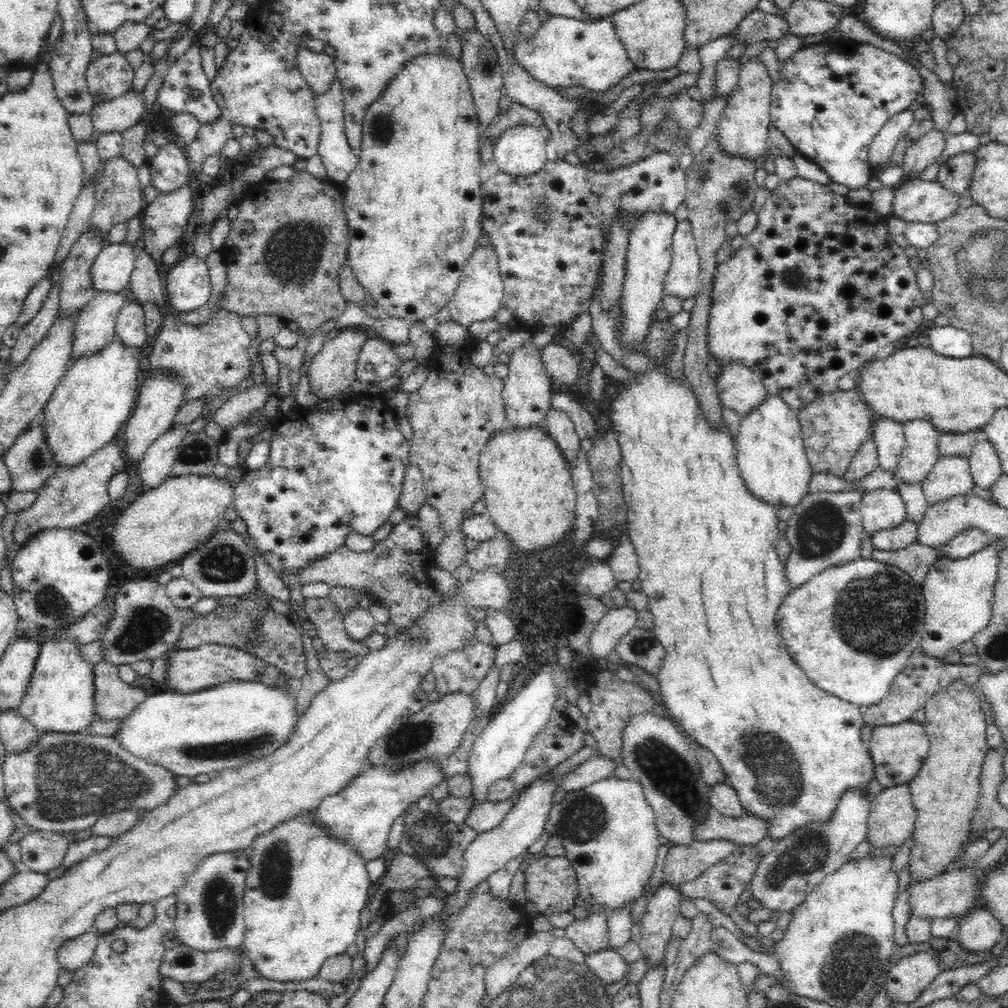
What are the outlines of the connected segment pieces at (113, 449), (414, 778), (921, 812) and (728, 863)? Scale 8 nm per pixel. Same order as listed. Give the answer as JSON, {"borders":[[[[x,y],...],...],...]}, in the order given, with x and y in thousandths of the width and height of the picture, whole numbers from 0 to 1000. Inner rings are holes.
{"borders":[[[[119,432],[103,439],[99,446],[95,446],[91,452],[81,456],[79,460],[73,460],[73,462],[59,460],[56,468],[35,486],[36,494],[32,502],[17,508],[17,518],[13,526],[15,540],[22,542],[30,533],[45,524],[75,525],[91,516],[109,498],[107,476],[113,470],[125,467],[126,464],[124,444]]],[[[423,752],[396,763],[365,757],[337,786],[321,792],[312,806],[330,829],[347,835],[364,855],[375,852],[383,843],[386,824],[393,813],[420,792],[439,788],[444,773],[439,761],[435,755]]],[[[946,674],[916,700],[918,704],[916,721],[919,725],[922,745],[915,762],[901,777],[911,810],[906,824],[908,837],[905,845],[903,845],[904,851],[902,854],[907,876],[923,873],[923,871],[933,869],[933,867],[940,864],[941,858],[948,851],[948,847],[952,846],[956,839],[960,837],[964,808],[968,805],[972,792],[972,763],[976,750],[981,743],[980,731],[978,731],[980,716],[974,704],[974,699],[972,699],[973,695],[972,688],[956,674]]],[[[750,838],[733,839],[733,843],[730,843],[728,847],[724,847],[723,851],[702,861],[691,873],[675,878],[675,884],[677,884],[681,892],[699,891],[703,893],[708,899],[711,899],[718,905],[718,907],[722,907],[730,916],[732,922],[735,922],[739,928],[750,930],[752,926],[751,918],[738,911],[738,909],[734,909],[729,904],[729,897],[733,894],[736,886],[744,882],[747,870],[750,870],[753,865],[757,849],[758,847]]]]}

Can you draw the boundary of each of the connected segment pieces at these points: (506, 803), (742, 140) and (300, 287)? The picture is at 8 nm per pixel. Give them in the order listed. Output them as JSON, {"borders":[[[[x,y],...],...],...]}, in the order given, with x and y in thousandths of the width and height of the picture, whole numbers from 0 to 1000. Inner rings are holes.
{"borders":[[[[502,792],[496,796],[482,795],[466,806],[461,817],[470,821],[474,826],[480,826],[495,819],[508,804],[511,792]]],[[[754,55],[746,56],[739,63],[735,63],[733,81],[722,94],[721,106],[711,123],[711,130],[707,134],[712,136],[712,140],[720,152],[756,160],[756,154],[762,149],[764,140],[762,135],[764,135],[766,125],[764,109],[766,83],[768,81],[764,78],[762,65],[756,61]]],[[[294,170],[285,180],[268,179],[268,183],[262,183],[262,188],[234,202],[237,210],[230,219],[224,242],[218,248],[225,265],[226,284],[218,294],[216,303],[238,314],[265,313],[294,319],[298,326],[295,342],[277,345],[273,349],[278,374],[272,393],[281,397],[293,391],[300,377],[300,365],[309,332],[324,317],[334,316],[342,305],[344,298],[337,288],[336,266],[345,261],[347,235],[341,210],[341,187],[323,178],[313,178],[306,170]]]]}

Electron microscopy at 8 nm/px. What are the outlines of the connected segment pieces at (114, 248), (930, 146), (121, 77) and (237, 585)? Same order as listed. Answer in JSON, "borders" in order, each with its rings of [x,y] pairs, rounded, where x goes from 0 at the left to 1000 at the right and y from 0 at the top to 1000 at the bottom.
{"borders":[[[[107,240],[91,262],[91,279],[95,288],[115,290],[125,287],[135,266],[133,241]]],[[[929,126],[910,137],[898,150],[895,166],[900,177],[909,177],[923,163],[927,163],[937,151],[939,131]]],[[[117,51],[94,56],[87,64],[84,78],[93,100],[98,102],[126,90],[131,86],[133,74],[125,55]]],[[[214,526],[205,537],[186,548],[179,561],[182,571],[196,582],[201,592],[240,591],[255,581],[251,547],[234,527]]]]}

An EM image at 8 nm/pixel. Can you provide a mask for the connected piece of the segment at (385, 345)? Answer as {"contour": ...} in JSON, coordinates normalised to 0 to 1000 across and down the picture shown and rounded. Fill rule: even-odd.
{"contour":[[[373,333],[359,345],[353,367],[354,376],[361,379],[382,378],[397,369],[400,356],[390,342]]]}

